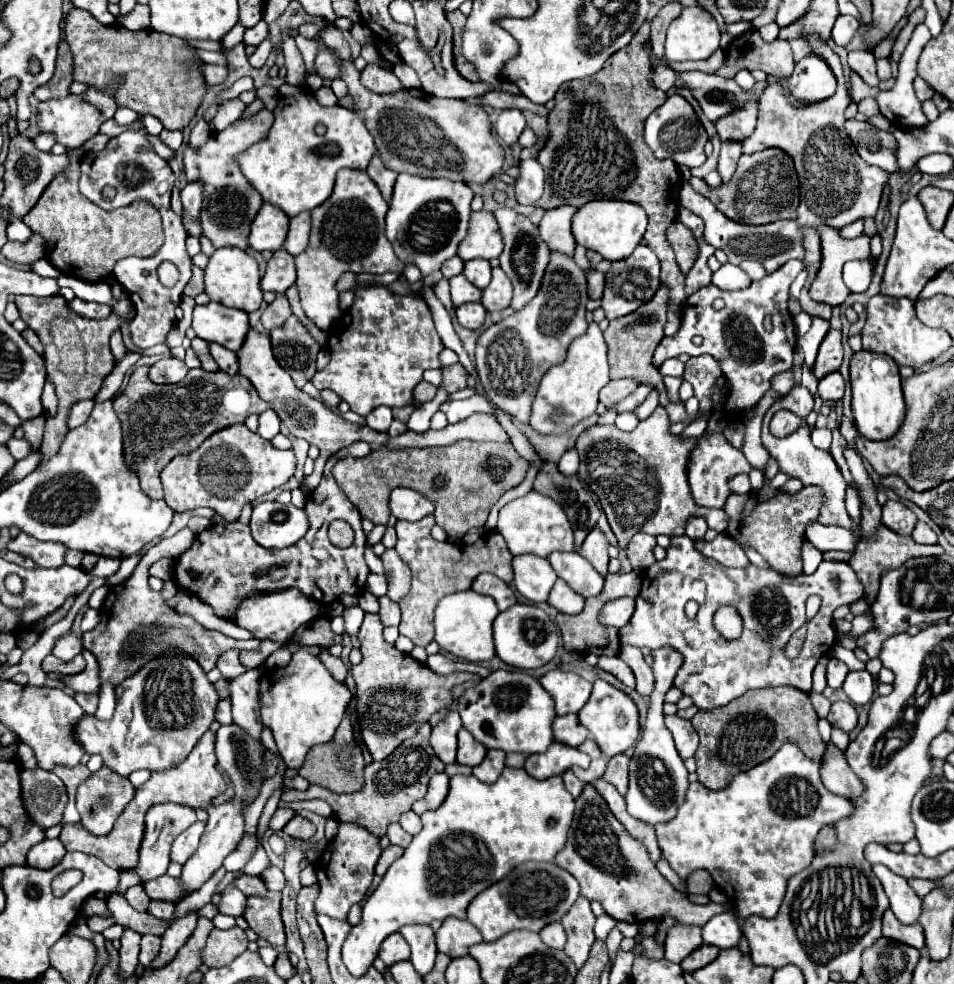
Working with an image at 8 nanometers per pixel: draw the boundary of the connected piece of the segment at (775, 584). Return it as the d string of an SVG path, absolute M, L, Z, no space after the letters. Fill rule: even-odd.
M671 536L667 556L649 566L643 574L641 592L635 598L635 612L629 624L619 628L621 644L647 646L651 650L669 646L681 652L683 666L679 668L673 686L691 696L699 710L725 706L747 690L755 688L793 686L801 692L811 692L811 674L817 660L829 654L835 646L837 634L833 628L833 610L863 598L863 586L857 582L851 566L847 562L825 560L811 576L799 574L789 578L757 566L749 566L745 570L723 568L737 584L723 570L715 572L715 568L717 564L705 558L695 548L691 538ZM697 584L701 584L701 588L693 588ZM811 594L821 598L821 608L815 618L807 620L805 602ZM689 600L699 604L699 614L695 620L687 620L683 612ZM725 602L731 602L743 618L743 634L735 642L725 642L713 628L713 612ZM801 626L807 628L801 654L795 660L787 660L783 646Z

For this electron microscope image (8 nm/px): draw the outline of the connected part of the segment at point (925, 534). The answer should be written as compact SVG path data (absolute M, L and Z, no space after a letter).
M921 520L915 524L911 538L913 538L917 544L937 544L937 534L935 534L925 522L921 522Z

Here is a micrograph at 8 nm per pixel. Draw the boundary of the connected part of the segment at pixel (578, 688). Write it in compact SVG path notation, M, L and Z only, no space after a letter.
M551 670L545 676L541 676L539 682L553 696L555 710L559 716L579 712L591 696L591 682L587 682L575 672Z

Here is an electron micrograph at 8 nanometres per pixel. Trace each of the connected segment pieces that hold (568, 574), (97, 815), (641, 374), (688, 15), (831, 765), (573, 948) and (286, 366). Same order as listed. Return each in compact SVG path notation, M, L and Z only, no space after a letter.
M551 552L549 562L557 576L569 582L581 596L597 596L603 590L605 578L579 552Z
M101 766L77 790L77 810L81 814L83 826L87 830L91 830L93 834L97 834L97 836L109 834L111 828L113 828L113 822L123 812L123 808L131 802L133 794L135 794L135 788L133 788L133 784L125 776L119 776L111 768Z
M661 284L655 298L645 302L645 306L639 306L639 310L635 310L633 314L611 320L609 328L605 330L605 342L609 348L607 356L609 356L611 378L637 378L639 382L661 386L661 378L659 378L657 368L651 364L651 356L663 338L667 300L669 300L669 288L665 284Z
M701 6L683 8L681 16L667 28L665 58L671 62L705 60L719 48L715 18Z
M829 744L827 760L821 764L821 780L827 790L831 790L833 794L845 796L849 800L859 798L865 790L865 786L857 778L857 774L853 774L853 770L849 770L845 756L841 752L837 752L835 746L831 746L831 744Z
M577 898L575 904L571 906L571 910L561 918L561 924L567 934L565 952L569 954L569 958L573 958L575 966L581 968L583 962L587 960L591 944L595 940L595 932L593 932L595 914L591 912L589 900Z
M291 316L281 328L271 332L271 344L281 368L289 372L297 388L303 388L305 382L317 372L315 358L321 350L309 330L295 316Z

